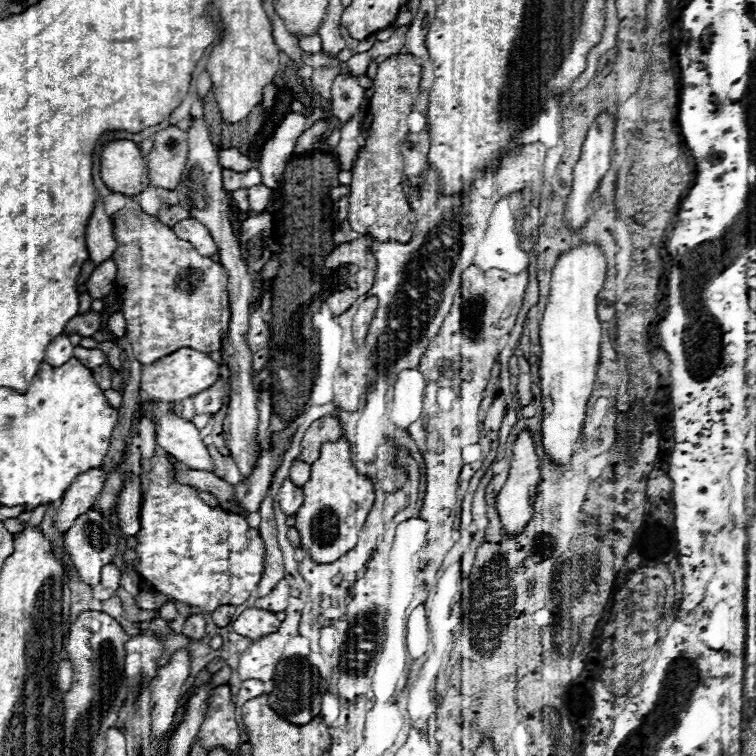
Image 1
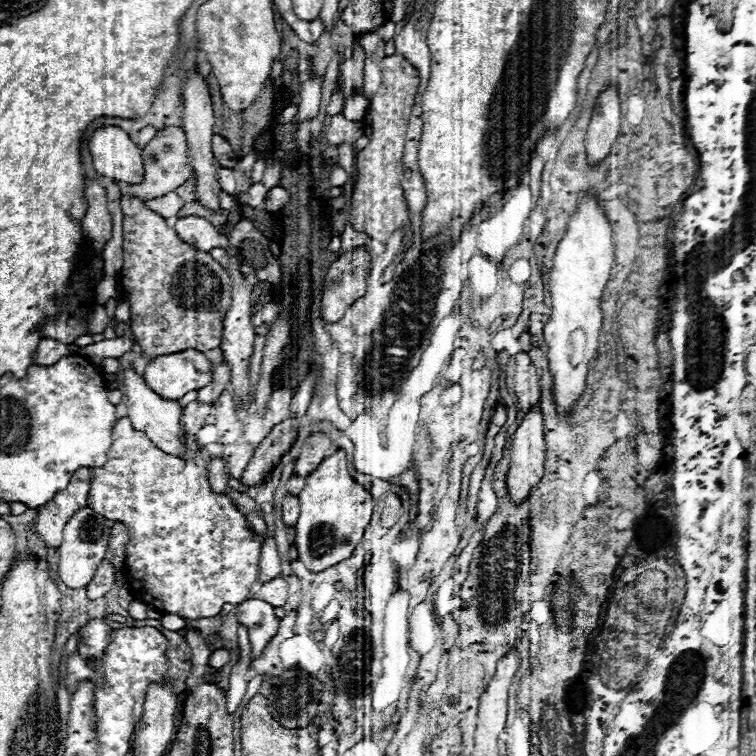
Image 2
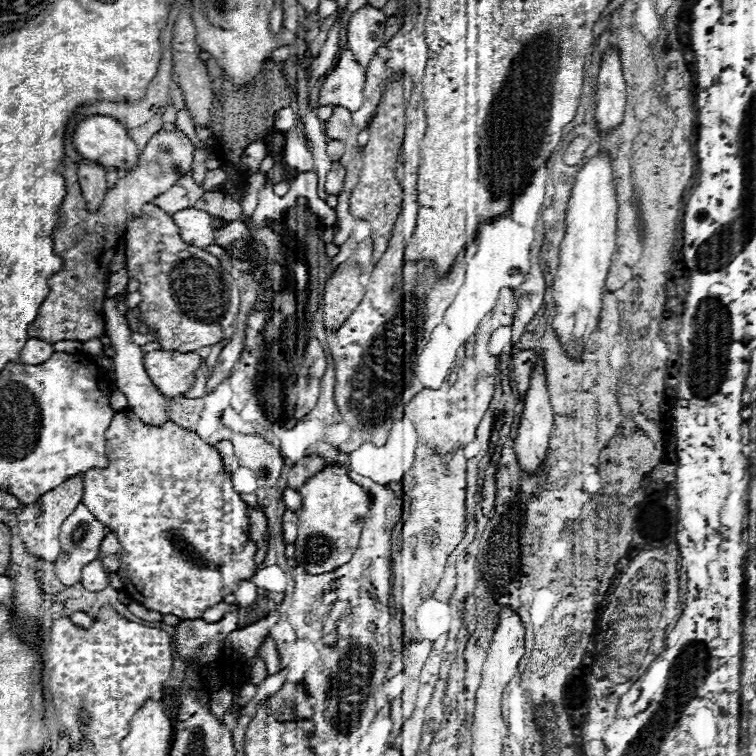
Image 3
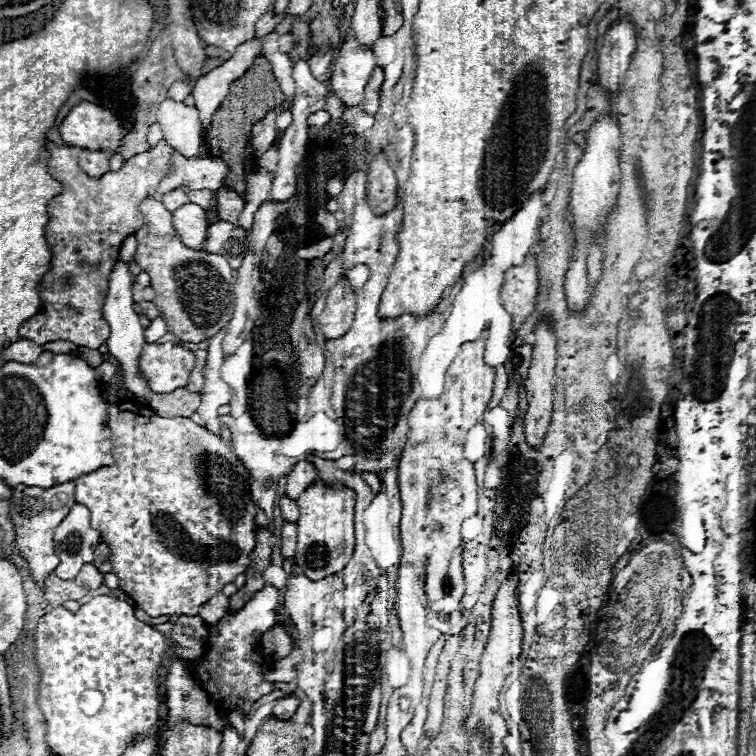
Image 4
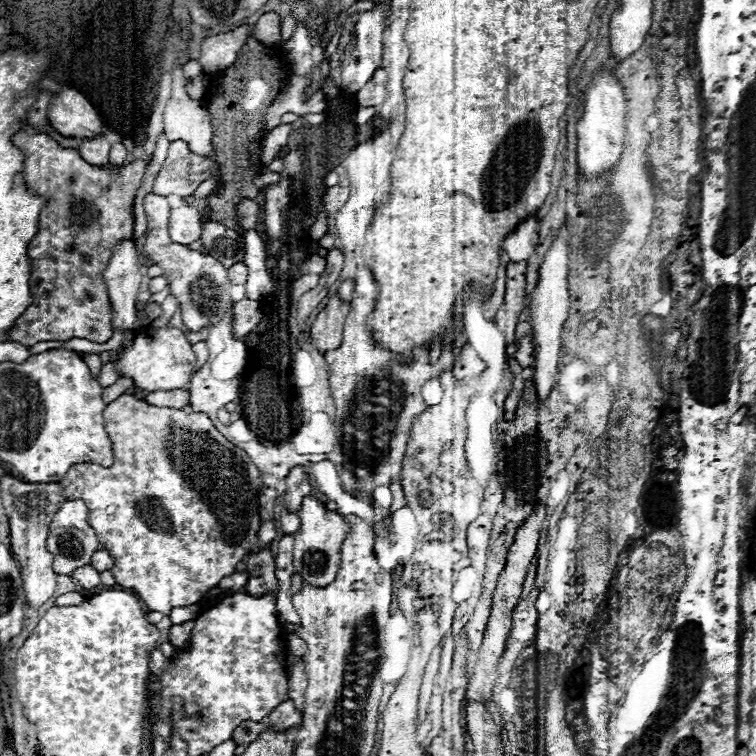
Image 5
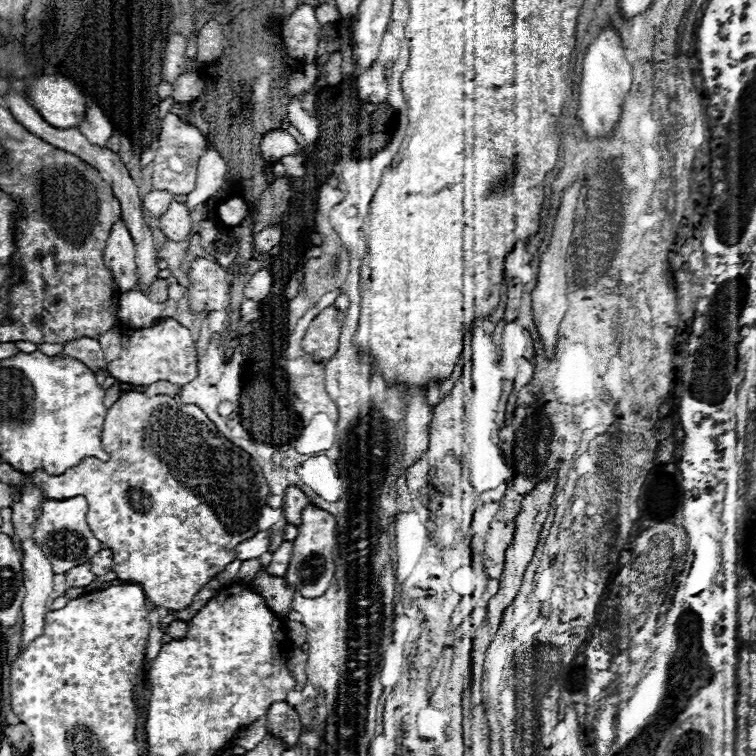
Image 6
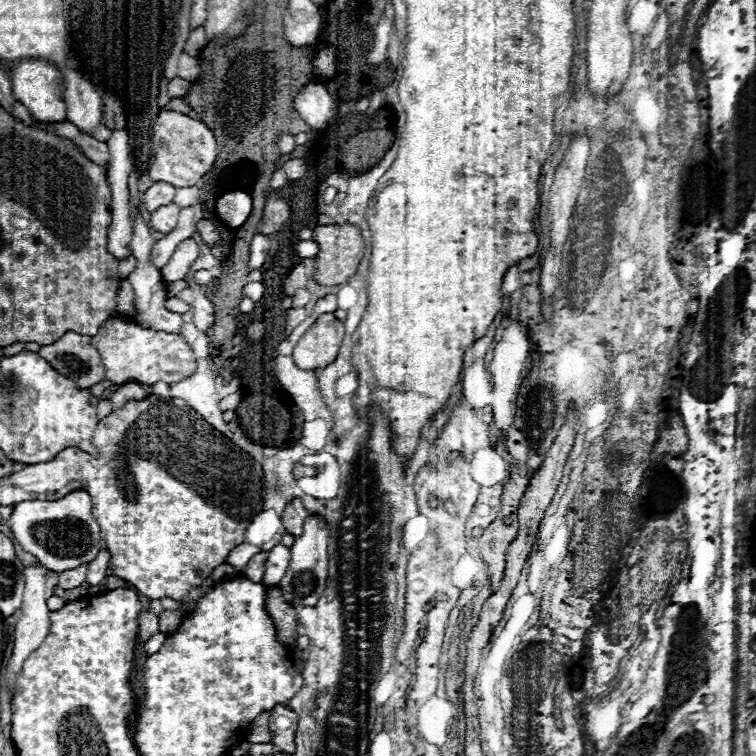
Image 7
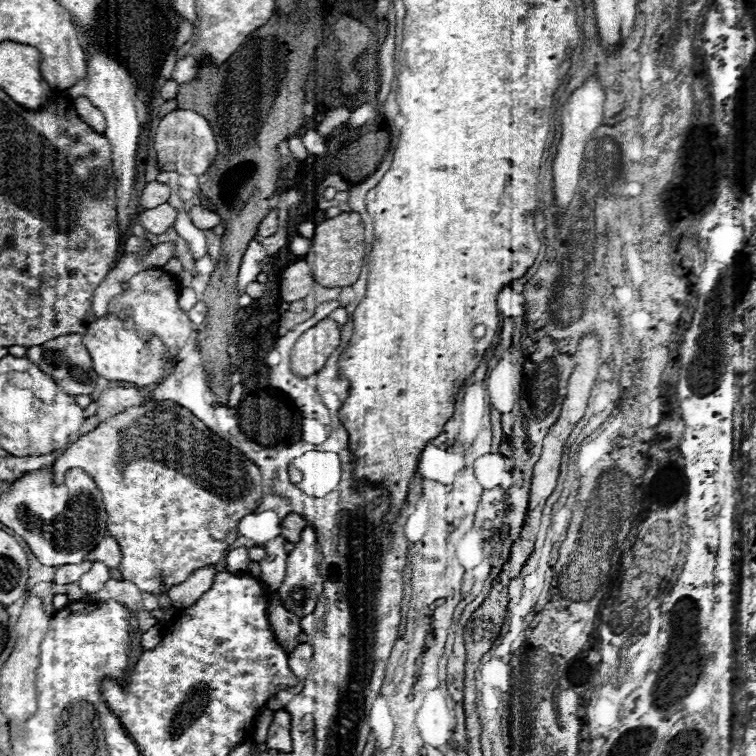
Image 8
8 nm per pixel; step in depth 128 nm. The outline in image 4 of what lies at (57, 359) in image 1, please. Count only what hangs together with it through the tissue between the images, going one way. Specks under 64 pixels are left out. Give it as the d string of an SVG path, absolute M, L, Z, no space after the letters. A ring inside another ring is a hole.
M18 340L2 350L2 360L16 360L16 362L28 364L28 362L36 360L36 356L40 356L40 352L42 352L40 344L36 344L32 340Z

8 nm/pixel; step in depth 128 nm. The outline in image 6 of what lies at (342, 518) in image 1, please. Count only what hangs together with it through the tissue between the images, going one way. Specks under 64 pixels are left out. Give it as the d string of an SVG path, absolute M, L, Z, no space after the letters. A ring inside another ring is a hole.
M306 506L302 512L302 524L298 526L298 536L294 540L294 552L292 560L286 572L286 584L302 594L304 598L318 598L322 596L334 576L334 560L332 560L332 550L336 546L336 520L332 514L316 508L316 506Z

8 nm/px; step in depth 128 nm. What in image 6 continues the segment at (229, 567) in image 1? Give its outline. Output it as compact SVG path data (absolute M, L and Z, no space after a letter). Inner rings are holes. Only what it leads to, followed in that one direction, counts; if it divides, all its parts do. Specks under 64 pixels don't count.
M128 392L112 404L102 428L102 446L110 456L108 462L84 458L74 470L62 476L34 470L26 478L48 500L84 496L88 500L86 522L94 536L112 550L112 572L116 578L142 586L146 598L156 606L168 610L186 608L204 584L236 560L236 546L256 534L260 510L266 506L270 494L262 468L258 466L256 490L256 462L224 438L198 406L180 404L172 396L150 398L144 392Z

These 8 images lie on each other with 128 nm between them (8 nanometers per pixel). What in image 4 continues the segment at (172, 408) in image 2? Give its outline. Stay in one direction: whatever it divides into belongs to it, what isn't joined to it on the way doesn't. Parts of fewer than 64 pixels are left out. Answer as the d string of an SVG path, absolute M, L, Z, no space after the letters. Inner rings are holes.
M118 260L114 270L110 272L108 294L106 294L106 302L104 302L104 308L102 308L102 314L104 314L106 322L110 324L110 338L106 340L106 346L108 346L108 352L120 362L122 386L148 406L148 398L152 396L152 392L150 392L146 380L142 380L142 376L138 372L138 356L140 356L140 350L142 350L142 344L144 344L144 328L140 326L138 314L134 312L132 284L134 284L134 278L132 278L130 266L126 262Z

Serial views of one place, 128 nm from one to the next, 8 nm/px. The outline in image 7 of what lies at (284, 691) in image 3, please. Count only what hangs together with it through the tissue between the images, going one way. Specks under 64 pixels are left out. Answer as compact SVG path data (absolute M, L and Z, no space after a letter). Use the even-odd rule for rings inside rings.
M278 704L272 710L270 716L270 732L272 732L272 744L286 754L294 752L294 732L296 732L298 716L288 706Z

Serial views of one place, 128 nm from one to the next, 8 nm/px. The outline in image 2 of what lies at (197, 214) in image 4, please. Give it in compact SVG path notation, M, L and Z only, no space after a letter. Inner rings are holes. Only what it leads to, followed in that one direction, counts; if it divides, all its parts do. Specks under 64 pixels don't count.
M184 216L174 222L174 228L178 236L192 244L194 248L202 252L210 252L212 248L220 246L220 232L216 226L212 226L206 218L200 216Z

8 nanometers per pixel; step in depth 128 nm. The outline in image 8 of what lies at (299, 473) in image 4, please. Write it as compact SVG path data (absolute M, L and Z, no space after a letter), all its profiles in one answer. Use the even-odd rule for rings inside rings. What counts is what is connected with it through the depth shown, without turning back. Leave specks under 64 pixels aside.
M288 514L284 520L282 520L282 536L296 544L300 540L300 534L302 530L306 528L306 520L302 516L296 516L296 514Z

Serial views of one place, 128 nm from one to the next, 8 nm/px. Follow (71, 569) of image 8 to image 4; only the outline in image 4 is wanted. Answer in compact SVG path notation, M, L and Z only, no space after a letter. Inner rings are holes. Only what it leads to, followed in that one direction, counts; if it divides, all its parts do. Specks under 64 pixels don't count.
M86 564L80 570L80 574L76 576L76 584L82 586L82 588L88 588L88 590L94 590L94 588L102 586L102 582L104 582L104 576L92 564Z

